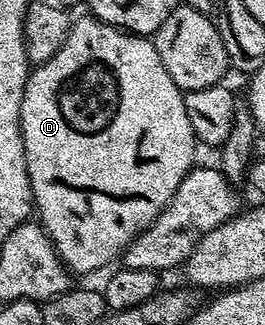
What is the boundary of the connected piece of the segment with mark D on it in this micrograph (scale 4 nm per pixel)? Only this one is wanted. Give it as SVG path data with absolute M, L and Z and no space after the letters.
M91 16L76 18L62 48L54 52L50 60L41 66L35 67L28 75L28 83L22 96L20 105L20 135L24 141L24 159L28 165L28 175L32 185L32 200L35 213L38 215L39 225L43 226L44 233L56 249L60 261L68 267L73 275L92 274L103 266L111 267L112 254L123 255L125 248L144 231L166 208L166 204L174 196L178 184L193 169L198 143L196 133L192 131L190 116L186 116L184 94L180 87L174 84L170 72L162 64L156 51L155 41L147 37L122 30L118 26L108 26L105 22L98 22Z

